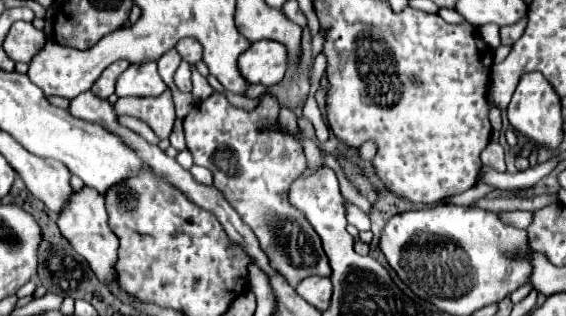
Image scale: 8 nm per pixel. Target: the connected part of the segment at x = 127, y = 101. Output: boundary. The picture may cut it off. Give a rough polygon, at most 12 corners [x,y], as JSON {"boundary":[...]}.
{"boundary":[[169,88],[157,98],[119,98],[115,112],[141,118],[169,138],[175,108]]}

